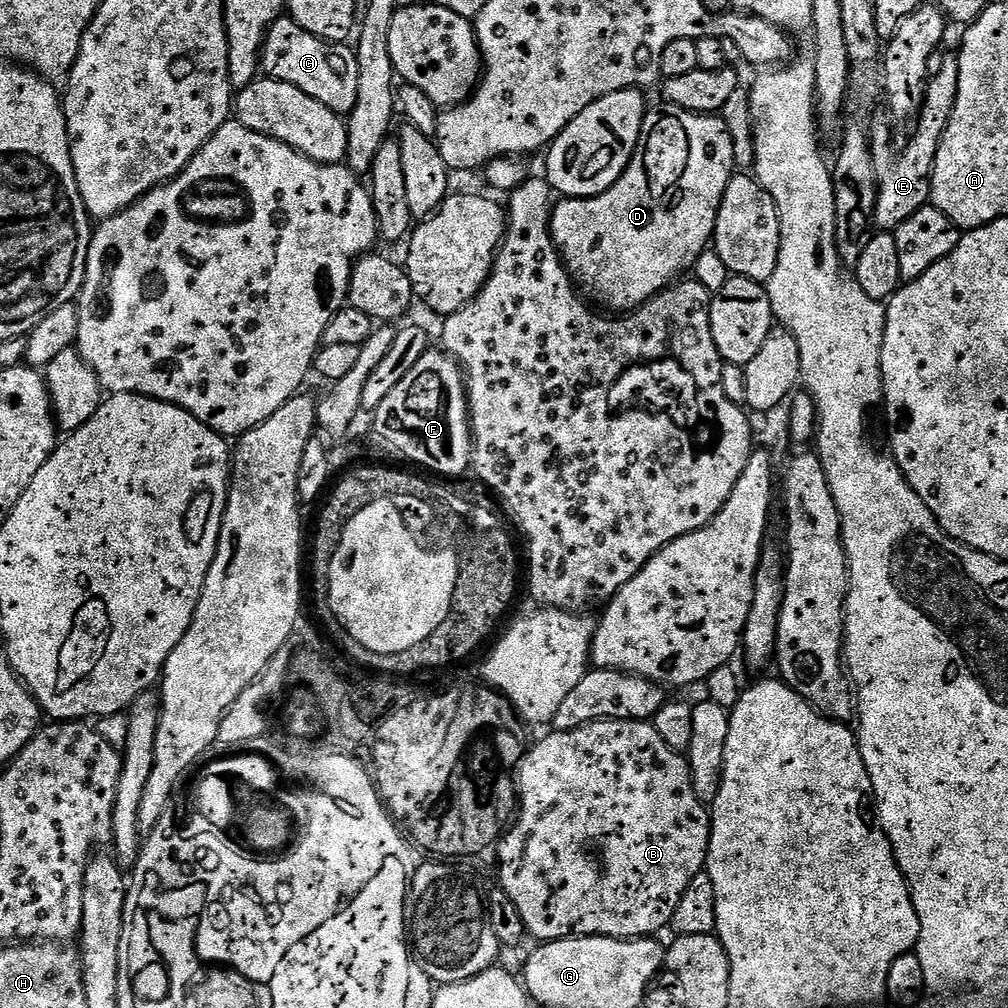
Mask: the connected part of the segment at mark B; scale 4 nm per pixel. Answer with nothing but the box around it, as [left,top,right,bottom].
[498,720,712,942]

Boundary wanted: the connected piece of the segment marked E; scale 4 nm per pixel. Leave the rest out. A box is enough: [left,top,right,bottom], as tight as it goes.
[870,56,958,230]

